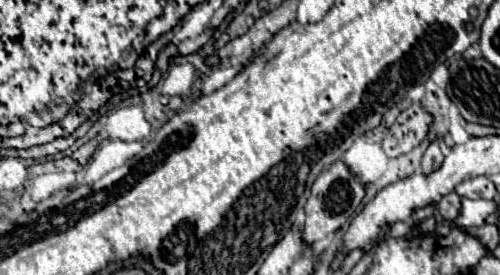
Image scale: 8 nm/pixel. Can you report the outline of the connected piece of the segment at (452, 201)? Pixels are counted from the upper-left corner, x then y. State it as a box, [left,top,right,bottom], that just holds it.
[438,193,460,219]

